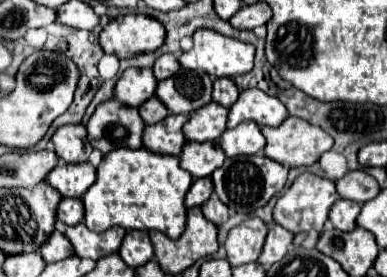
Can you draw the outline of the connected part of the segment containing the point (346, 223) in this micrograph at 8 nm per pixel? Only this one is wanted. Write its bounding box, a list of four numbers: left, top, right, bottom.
[329,199,361,231]

